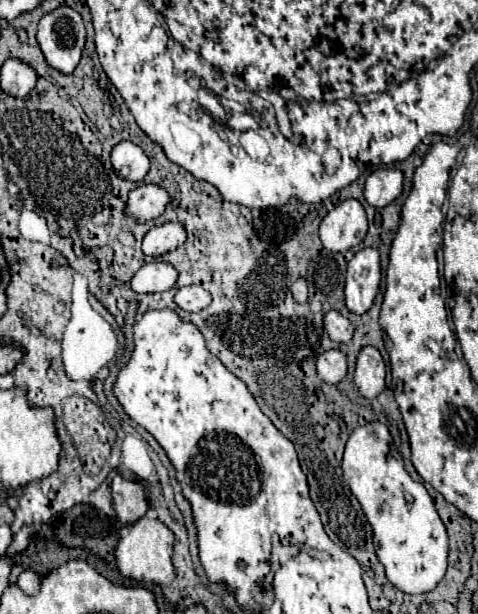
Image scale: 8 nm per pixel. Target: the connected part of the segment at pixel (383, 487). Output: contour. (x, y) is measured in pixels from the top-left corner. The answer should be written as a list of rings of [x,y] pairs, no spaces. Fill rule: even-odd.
[[[369,422],[349,436],[343,456],[343,478],[361,502],[373,528],[375,552],[385,566],[387,578],[407,594],[433,590],[447,570],[447,532],[425,486],[407,474],[387,424]],[[403,490],[415,496],[413,504],[403,500]]]

